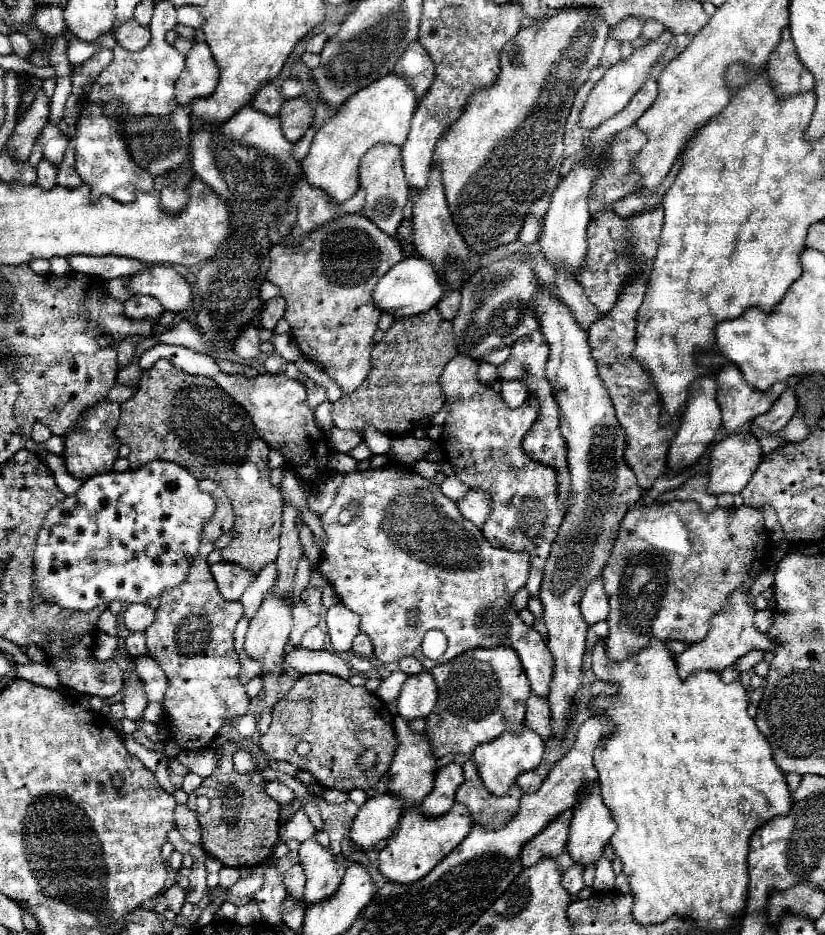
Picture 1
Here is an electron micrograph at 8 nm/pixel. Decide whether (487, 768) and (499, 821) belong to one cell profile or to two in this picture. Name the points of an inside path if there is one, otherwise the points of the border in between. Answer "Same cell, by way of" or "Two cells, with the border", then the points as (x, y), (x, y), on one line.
Two cells, with the border (471, 761), (476, 765), (478, 776), (482, 779), (483, 785), (494, 796), (502, 797), (506, 795), (510, 786), (513, 783), (517, 783)

